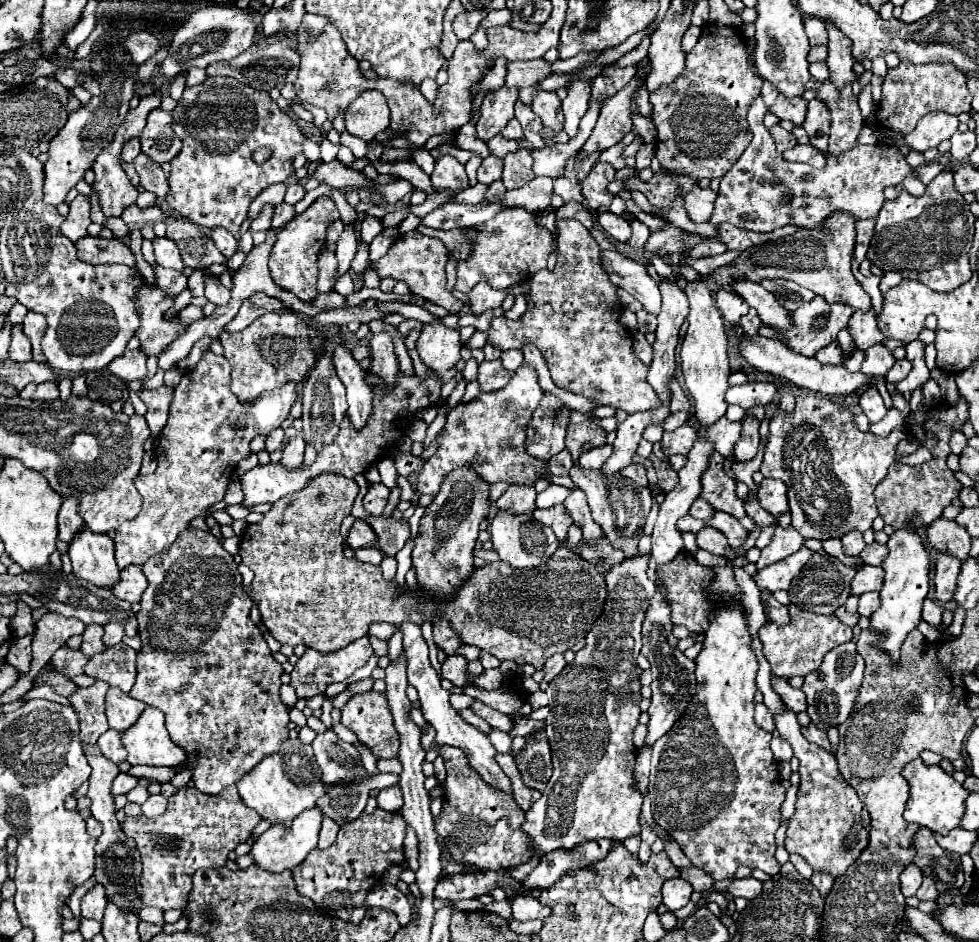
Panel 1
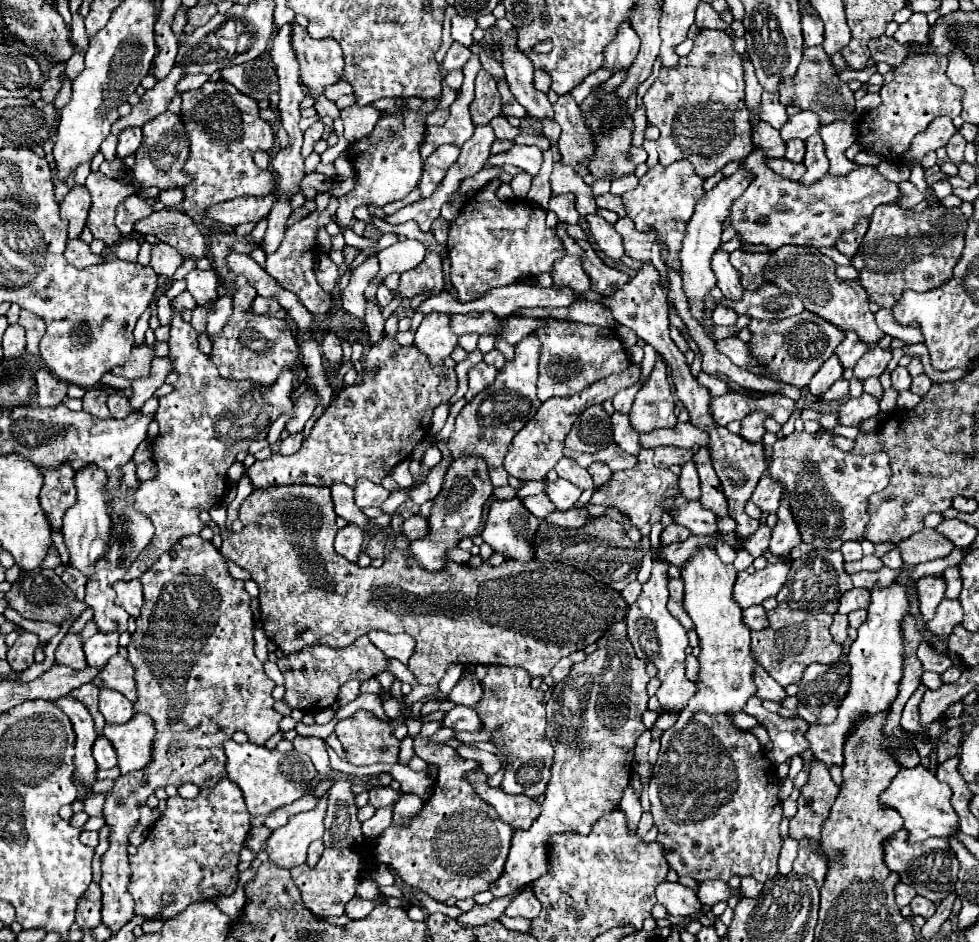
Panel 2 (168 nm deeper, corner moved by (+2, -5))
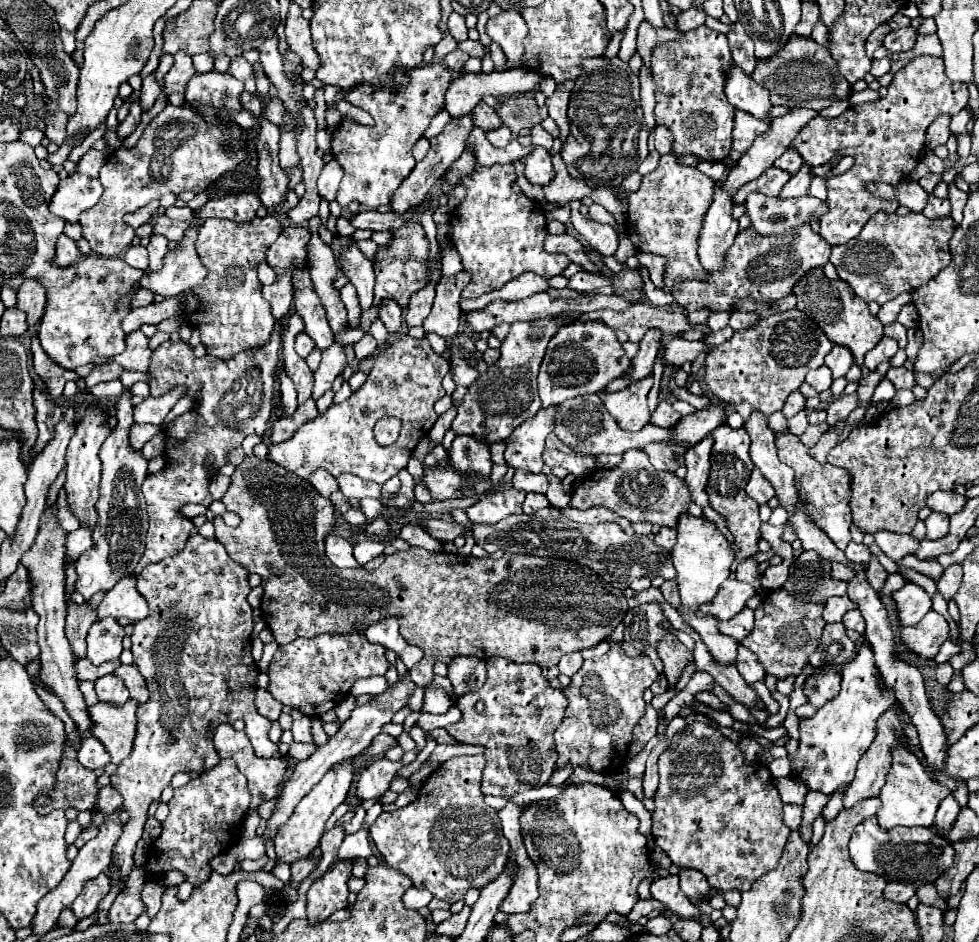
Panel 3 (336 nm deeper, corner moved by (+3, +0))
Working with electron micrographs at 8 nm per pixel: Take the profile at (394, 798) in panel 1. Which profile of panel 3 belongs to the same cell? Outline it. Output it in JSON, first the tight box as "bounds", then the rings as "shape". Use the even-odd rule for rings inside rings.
{"bounds":[357,759,403,799],"shape":[[[377,759],[373,761],[363,773],[357,783],[357,797],[359,799],[377,799],[381,797],[390,787],[393,775],[403,767],[401,761],[389,761]]]}

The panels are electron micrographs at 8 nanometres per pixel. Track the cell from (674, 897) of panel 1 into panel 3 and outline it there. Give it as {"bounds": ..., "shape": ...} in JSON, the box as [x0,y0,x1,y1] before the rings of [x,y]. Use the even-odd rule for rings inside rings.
{"bounds":[651,875,699,917],"shape":[[[669,875],[651,883],[651,895],[679,917],[699,917],[699,909],[679,889],[679,875]]]}

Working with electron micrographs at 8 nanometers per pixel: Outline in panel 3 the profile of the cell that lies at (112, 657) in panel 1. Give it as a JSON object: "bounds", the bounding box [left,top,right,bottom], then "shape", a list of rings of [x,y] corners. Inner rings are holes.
{"bounds":[115,665,149,703],"shape":[[[121,665],[117,667],[115,671],[117,677],[121,677],[131,693],[131,697],[139,703],[145,703],[149,699],[149,693],[147,693],[147,685],[145,685],[145,679],[141,677],[139,669],[135,665]]]}

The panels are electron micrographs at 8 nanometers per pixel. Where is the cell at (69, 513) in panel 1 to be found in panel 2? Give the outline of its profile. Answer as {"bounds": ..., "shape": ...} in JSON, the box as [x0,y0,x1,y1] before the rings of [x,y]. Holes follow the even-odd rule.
{"bounds":[40,464,76,530],"shape":[[[62,464],[56,470],[40,468],[44,476],[44,486],[40,490],[42,510],[54,530],[62,528],[64,512],[76,502],[74,488],[74,468],[70,464]]]}

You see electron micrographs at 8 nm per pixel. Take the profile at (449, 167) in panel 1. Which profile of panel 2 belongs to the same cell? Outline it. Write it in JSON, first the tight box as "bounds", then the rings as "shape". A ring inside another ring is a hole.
{"bounds":[418,144,460,196],"shape":[[[442,144],[424,160],[424,172],[422,172],[422,178],[418,182],[422,196],[430,196],[432,188],[440,186],[440,180],[446,176],[452,162],[458,160],[458,154],[460,154],[458,146]]]}

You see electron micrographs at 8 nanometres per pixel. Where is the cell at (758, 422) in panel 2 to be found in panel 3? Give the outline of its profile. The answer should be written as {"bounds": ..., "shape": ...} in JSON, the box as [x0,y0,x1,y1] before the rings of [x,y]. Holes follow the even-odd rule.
{"bounds":[705,309,833,419],"shape":[[[791,309],[777,313],[759,319],[753,327],[735,331],[729,341],[711,351],[705,359],[705,383],[713,395],[731,403],[743,419],[749,419],[751,411],[759,411],[769,419],[775,411],[783,409],[785,399],[801,387],[805,375],[823,365],[833,345],[821,327],[813,319],[807,319],[803,311]]]}

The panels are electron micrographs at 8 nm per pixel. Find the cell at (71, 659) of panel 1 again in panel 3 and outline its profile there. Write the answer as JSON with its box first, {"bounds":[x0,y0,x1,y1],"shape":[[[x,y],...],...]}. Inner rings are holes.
{"bounds":[65,603,97,659],"shape":[[[89,603],[73,605],[67,611],[65,633],[67,633],[67,639],[71,643],[73,655],[77,659],[85,657],[85,635],[89,631],[89,627],[95,623],[95,617],[97,617],[97,613],[95,613],[95,609],[89,607]]]}

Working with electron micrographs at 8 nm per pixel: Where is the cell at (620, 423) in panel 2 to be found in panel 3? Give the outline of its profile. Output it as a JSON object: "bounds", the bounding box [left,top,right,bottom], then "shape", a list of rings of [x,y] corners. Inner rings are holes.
{"bounds":[603,375,653,431],"shape":[[[647,375],[645,379],[639,379],[621,391],[603,395],[605,405],[609,407],[611,415],[615,417],[621,429],[639,431],[649,423],[651,411],[647,407],[647,393],[651,385],[653,385],[653,377]]]}

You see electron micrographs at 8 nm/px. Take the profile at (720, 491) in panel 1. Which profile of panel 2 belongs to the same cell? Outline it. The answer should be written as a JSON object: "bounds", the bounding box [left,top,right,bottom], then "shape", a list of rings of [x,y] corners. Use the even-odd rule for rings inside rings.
{"bounds":[692,446,728,518],"shape":[[[706,446],[700,448],[692,460],[694,460],[698,476],[700,476],[700,504],[706,510],[714,512],[718,518],[728,516],[728,502],[724,500],[724,494],[720,492],[720,482],[712,468],[708,448]]]}

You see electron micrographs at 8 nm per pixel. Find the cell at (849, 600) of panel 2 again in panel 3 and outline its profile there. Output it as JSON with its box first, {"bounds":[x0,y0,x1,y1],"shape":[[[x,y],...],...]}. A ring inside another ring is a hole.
{"bounds":[823,595,855,623],"shape":[[[847,595],[843,597],[831,597],[827,603],[825,603],[825,611],[823,611],[823,619],[827,623],[835,623],[835,621],[841,621],[841,617],[855,609],[855,603],[851,603],[851,599]]]}

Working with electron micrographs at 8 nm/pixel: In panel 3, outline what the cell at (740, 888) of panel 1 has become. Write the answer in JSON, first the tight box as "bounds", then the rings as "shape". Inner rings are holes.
{"bounds":[679,869,715,905],"shape":[[[681,869],[679,877],[681,877],[681,891],[687,895],[687,899],[691,899],[693,905],[701,905],[709,901],[709,895],[715,887],[707,883],[707,877],[703,873]]]}

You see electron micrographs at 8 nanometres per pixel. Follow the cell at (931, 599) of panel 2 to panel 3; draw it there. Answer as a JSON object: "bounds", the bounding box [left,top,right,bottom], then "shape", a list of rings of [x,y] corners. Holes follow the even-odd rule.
{"bounds":[893,583,931,625],"shape":[[[905,583],[899,591],[893,593],[893,599],[899,609],[899,619],[901,625],[917,625],[927,611],[931,611],[931,597],[929,593],[915,585],[915,583]]]}

